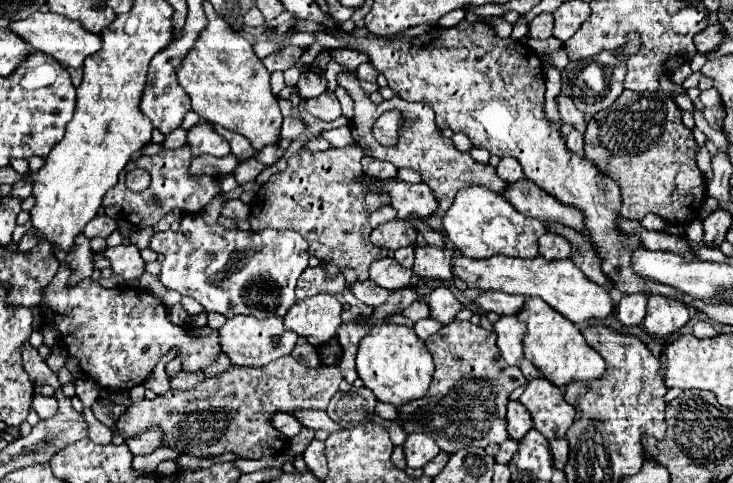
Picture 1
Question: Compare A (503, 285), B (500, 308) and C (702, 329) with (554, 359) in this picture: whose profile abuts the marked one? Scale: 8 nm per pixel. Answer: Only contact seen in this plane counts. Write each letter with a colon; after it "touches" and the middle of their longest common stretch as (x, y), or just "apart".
A: touches (555, 309)
B: touches (522, 305)
C: apart

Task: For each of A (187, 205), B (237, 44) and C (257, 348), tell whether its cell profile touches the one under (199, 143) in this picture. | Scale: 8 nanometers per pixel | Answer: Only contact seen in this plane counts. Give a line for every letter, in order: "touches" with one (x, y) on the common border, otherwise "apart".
A: touches (190, 149)
B: touches (207, 121)
C: apart

